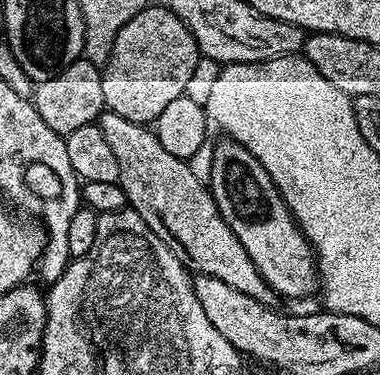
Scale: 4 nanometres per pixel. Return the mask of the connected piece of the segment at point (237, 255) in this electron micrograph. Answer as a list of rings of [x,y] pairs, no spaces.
[[[111,112],[100,115],[98,125],[102,136],[110,144],[118,160],[120,187],[128,198],[128,206],[146,220],[146,224],[169,246],[189,271],[214,276],[238,292],[246,292],[258,304],[275,307],[278,296],[254,268],[250,252],[242,248],[242,240],[234,236],[230,224],[220,214],[212,199],[211,189],[200,183],[189,163],[178,156],[170,156],[158,140],[155,129],[139,122],[131,122]]]

